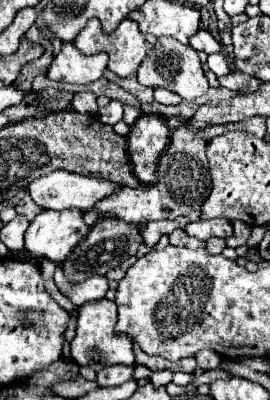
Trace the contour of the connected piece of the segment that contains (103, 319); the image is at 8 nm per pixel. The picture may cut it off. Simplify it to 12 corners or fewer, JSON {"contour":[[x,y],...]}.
{"contour":[[117,305],[79,307],[71,357],[101,371],[133,365],[133,343],[115,335]]}

